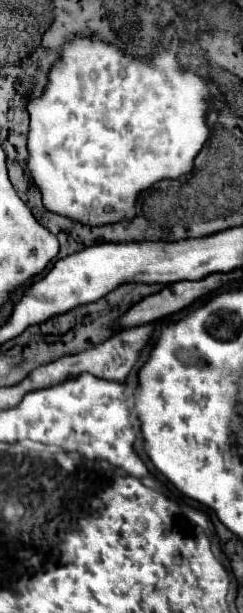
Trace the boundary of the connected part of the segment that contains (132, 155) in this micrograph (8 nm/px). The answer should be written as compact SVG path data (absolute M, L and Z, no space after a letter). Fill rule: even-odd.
M93 33L67 39L61 57L47 75L47 85L41 95L31 97L27 105L31 117L27 133L27 171L41 191L45 209L91 227L133 219L133 203L137 203L137 195L145 191L145 187L153 187L153 183L162 179L179 179L193 169L193 159L209 139L207 83L209 79L183 69L170 49L156 47L152 56L137 58Z

